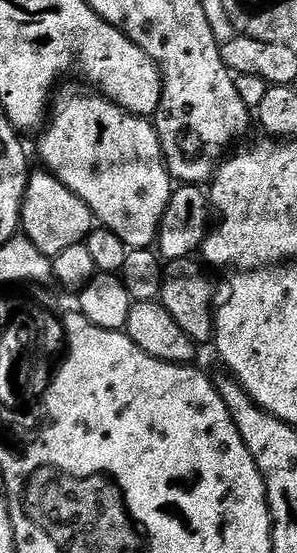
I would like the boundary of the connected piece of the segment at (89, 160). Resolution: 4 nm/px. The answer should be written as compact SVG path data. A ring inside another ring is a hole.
M85 92L57 94L52 105L52 116L41 130L42 138L38 141L38 153L46 164L43 166L60 183L64 183L68 191L75 193L105 228L120 235L127 250L149 249L157 242L158 228L172 192L172 178L162 157L158 133L147 118L121 109L106 97Z

